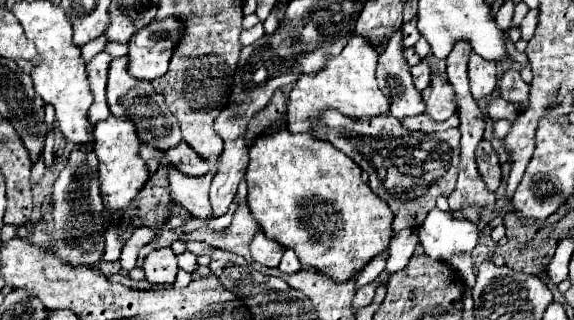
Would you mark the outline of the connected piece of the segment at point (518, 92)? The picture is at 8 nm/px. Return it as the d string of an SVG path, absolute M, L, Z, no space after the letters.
M506 70L500 78L500 96L504 100L508 100L510 104L514 104L520 112L524 112L528 108L528 92L530 92L530 84L526 84L520 74L516 70Z

